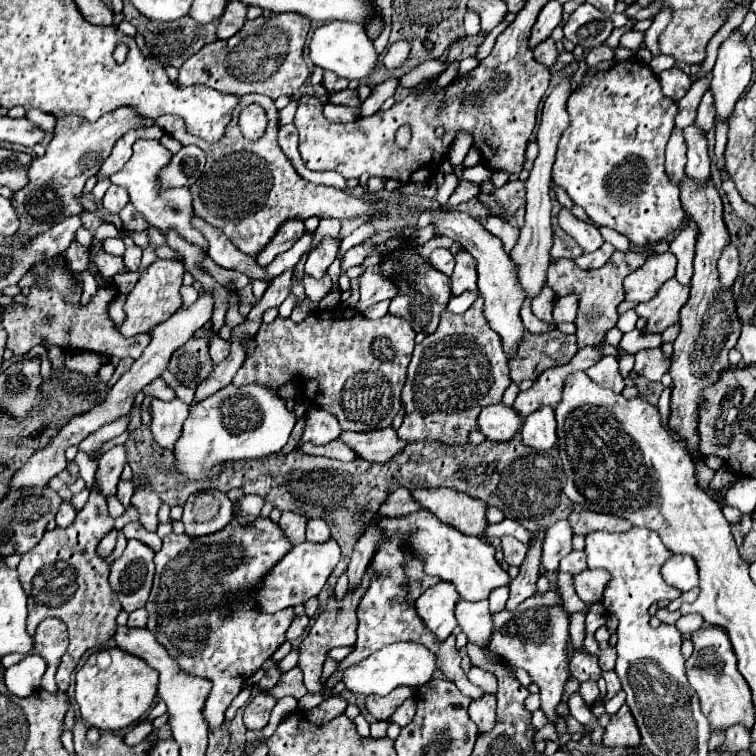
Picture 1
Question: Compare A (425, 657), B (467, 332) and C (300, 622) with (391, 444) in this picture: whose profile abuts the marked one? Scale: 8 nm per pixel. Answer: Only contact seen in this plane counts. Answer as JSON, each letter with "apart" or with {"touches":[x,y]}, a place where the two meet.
{"A":"apart","B":{"touches":[399,438]},"C":"apart"}

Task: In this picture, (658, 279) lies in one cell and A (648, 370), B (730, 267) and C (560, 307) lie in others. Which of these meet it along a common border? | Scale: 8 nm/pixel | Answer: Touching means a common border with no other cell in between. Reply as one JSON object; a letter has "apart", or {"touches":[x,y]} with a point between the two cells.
{"A":"apart","B":"apart","C":"apart"}

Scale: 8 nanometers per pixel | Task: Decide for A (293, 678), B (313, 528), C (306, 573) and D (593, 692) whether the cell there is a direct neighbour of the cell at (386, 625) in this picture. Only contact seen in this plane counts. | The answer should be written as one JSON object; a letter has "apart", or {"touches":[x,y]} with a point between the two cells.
{"A":"apart","B":"apart","C":"apart","D":"apart"}

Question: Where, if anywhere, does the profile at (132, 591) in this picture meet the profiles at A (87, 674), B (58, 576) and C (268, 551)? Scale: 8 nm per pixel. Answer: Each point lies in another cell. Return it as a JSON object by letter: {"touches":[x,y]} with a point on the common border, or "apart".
{"A":"apart","B":{"touches":[109,574]},"C":{"touches":[152,579]}}

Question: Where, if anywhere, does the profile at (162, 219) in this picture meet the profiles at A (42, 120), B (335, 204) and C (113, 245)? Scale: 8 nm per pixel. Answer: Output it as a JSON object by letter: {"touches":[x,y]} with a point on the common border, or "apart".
{"A":"apart","B":{"touches":[192,199]},"C":"apart"}

